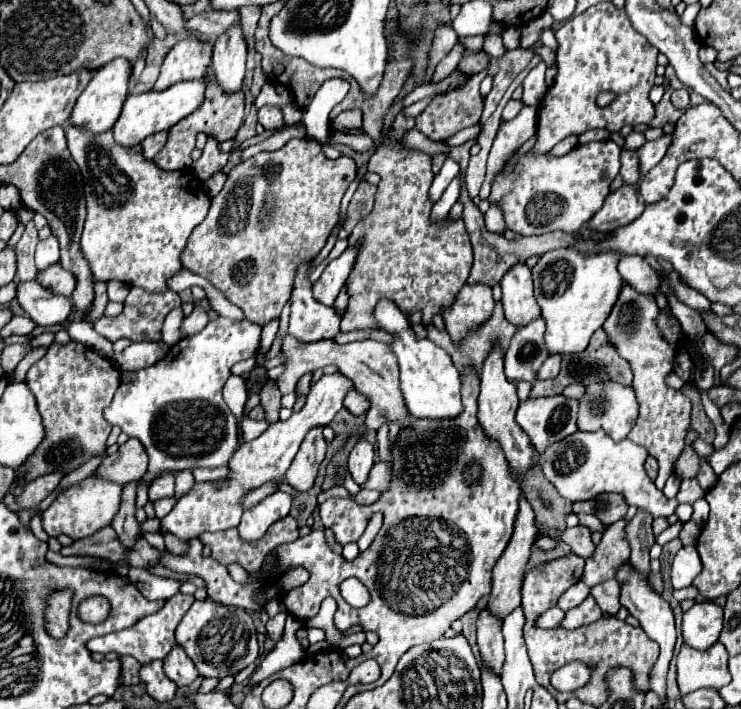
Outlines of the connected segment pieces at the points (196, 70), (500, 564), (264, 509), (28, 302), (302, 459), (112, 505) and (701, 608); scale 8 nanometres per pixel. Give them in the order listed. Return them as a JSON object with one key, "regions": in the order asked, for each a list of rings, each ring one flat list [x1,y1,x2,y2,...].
{"regions":[[[196,38,178,40,162,62,154,90,170,88,170,84,178,84,178,80,196,80,206,76,210,60,212,46,208,42,200,42]],[[520,494,520,508,518,508,518,516,516,516,516,522,514,522,514,534,504,550,504,554,500,556,500,560,496,562,494,566,494,580,492,580,492,592,490,592,490,610,504,618,506,614,510,614,516,606,520,606,520,598,522,598,522,582,524,582,524,570,526,570,526,564,528,564,528,558,530,558,530,548,532,548,532,542,536,540,538,536,538,530,536,530,536,518,534,518,534,510,530,506,530,502,526,500,524,494]],[[274,492,274,494,266,496,252,510,246,510,242,514,242,520,238,524,240,538,244,542,260,540,276,520,288,516,290,506,292,506,292,498,284,492]],[[36,280,18,284,18,302,38,326,62,324,72,316,72,304,66,296,56,296]],[[314,428,306,434,306,440,294,458,294,464,286,472,288,484,296,490,308,490,314,484,318,466,326,454,326,440,322,436,322,430,324,428]],[[86,478,80,484,68,488,66,492,58,494,58,498,50,504,48,510,44,510,44,530,50,536,58,536,58,534,68,534,70,538,84,538,94,534,96,530,108,526,114,518,114,514,118,512,120,506,120,484,110,484,106,480,98,480,98,478]],[[712,600,696,602,688,612,684,612,682,636,690,648,706,650,710,648,722,630,722,608]]]}

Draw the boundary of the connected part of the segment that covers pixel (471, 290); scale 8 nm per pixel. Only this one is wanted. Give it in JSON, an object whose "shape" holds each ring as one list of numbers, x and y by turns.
{"shape":[[464,284,454,298,454,304,442,308,440,316,444,318,452,340,458,344,470,328,482,324,492,314,492,306,494,298,488,284]]}

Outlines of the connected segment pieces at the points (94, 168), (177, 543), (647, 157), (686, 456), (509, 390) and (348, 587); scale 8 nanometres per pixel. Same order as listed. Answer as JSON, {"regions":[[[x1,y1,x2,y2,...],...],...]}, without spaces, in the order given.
{"regions":[[[70,126,66,138,68,138,70,154,78,164,84,180,88,216,80,246,84,258,90,264,92,276,104,282,116,280,128,286,140,286,146,292,154,292,154,294,162,294,170,290,168,280,182,270,180,252,186,246,192,228,204,220,210,208,210,196,206,194,202,182,190,170,186,170,184,174,182,170,168,172,158,168,152,160,146,160,142,156,142,146,124,148,114,142,112,132,102,132,94,136,90,132,82,132]],[[171,533,163,534,166,549,172,554,184,554,188,549,187,541,177,538]],[[666,134,666,136,662,136,660,140,646,142,644,146,640,146,640,148,636,150,638,160,640,160,640,178,642,178,648,170,652,170,652,168,664,158,668,144,670,144,670,136]],[[688,430,686,434,686,446,684,452,678,456,678,460,674,462,674,474,682,476,682,478,694,478,698,472,698,454,694,450,694,440,698,438,698,432]],[[494,344,494,348,486,356,486,360,482,364,482,372,480,372,482,390,480,390,480,398,478,398,478,422,482,424,482,428,488,436,492,436,494,440,500,442,504,456,510,464,512,476,520,478,532,466,532,450,530,450,530,438,526,436,526,432,522,432,522,428,518,428,518,424,514,420,520,400,516,394,516,384,512,380,506,380,502,360,504,360,504,352,498,344]],[[355,577,341,583,340,593,351,606,365,606,371,600,369,590]]]}

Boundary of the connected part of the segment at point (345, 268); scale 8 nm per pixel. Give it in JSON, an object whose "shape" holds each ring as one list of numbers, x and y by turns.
{"shape":[[360,242,348,246,338,258,334,258,326,266,326,270,322,272,322,276,318,278,318,282,312,284,312,294,314,294,314,298,318,302,322,302,326,306,334,304,340,288,344,286,344,282,346,282,346,278,350,274,350,268,354,266,358,250,360,250]]}

